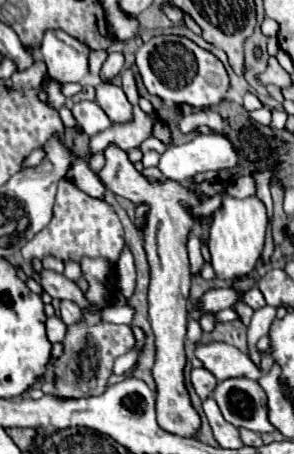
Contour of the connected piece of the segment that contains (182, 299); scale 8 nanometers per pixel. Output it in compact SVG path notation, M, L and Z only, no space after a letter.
M110 144L104 150L104 158L106 158L106 166L100 172L102 182L118 196L124 196L128 200L132 200L134 204L140 202L148 202L150 204L150 212L148 212L148 222L144 226L144 248L148 254L148 262L150 262L150 290L148 290L148 302L150 302L150 324L152 324L152 332L156 338L156 362L152 368L152 376L156 380L156 416L158 416L158 424L162 430L184 436L184 438L196 438L200 432L200 416L194 410L188 390L184 386L184 366L186 366L186 354L184 354L184 340L186 340L186 324L188 324L188 290L190 290L190 264L188 264L188 252L186 252L186 238L188 232L194 228L196 220L188 214L188 206L198 204L202 198L206 196L214 196L218 192L224 190L222 184L218 182L202 182L202 184L190 184L190 186L182 186L174 180L166 180L164 184L160 182L148 182L136 168L134 164L128 160L126 152L114 144Z

